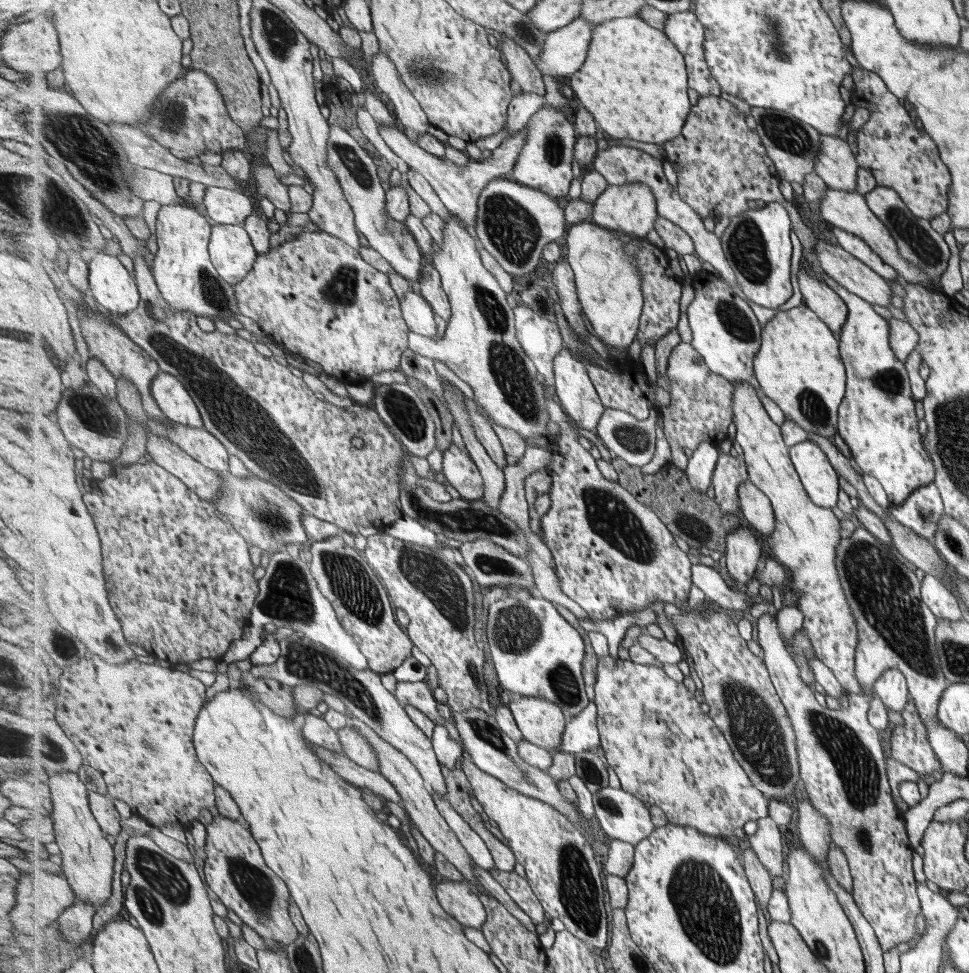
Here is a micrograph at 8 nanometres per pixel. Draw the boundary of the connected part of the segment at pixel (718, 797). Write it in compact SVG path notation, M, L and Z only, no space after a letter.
M597 655L596 679L593 685L594 699L593 702L598 706L598 727L599 738L601 738L601 748L606 759L606 764L612 768L618 776L623 790L639 797L644 804L658 806L667 817L668 823L682 825L683 827L692 827L698 829L699 832L705 833L713 837L729 837L731 835L739 835L743 826L749 821L759 821L760 818L770 816L770 799L766 793L761 792L754 785L754 781L747 774L746 769L738 761L735 756L734 749L731 748L730 741L726 739L722 729L711 718L710 713L701 711L701 702L695 700L695 694L684 683L684 681L676 682L673 678L667 676L667 672L659 665L639 664L621 660L621 658L612 658L611 656Z

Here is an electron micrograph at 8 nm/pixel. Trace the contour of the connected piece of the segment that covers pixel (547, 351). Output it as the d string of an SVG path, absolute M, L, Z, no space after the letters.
M515 301L514 313L518 328L519 342L527 356L533 361L541 375L546 378L549 388L555 386L553 361L563 351L564 339L556 322L544 320L529 306Z

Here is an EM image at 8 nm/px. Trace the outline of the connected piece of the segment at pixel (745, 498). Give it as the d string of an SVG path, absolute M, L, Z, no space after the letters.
M751 480L739 486L742 517L761 534L770 536L776 527L771 499Z

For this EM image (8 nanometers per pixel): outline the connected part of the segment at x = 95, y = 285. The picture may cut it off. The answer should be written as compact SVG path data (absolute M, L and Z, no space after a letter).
M96 252L90 258L91 297L98 307L120 315L134 311L141 302L142 293L136 278L116 256Z

